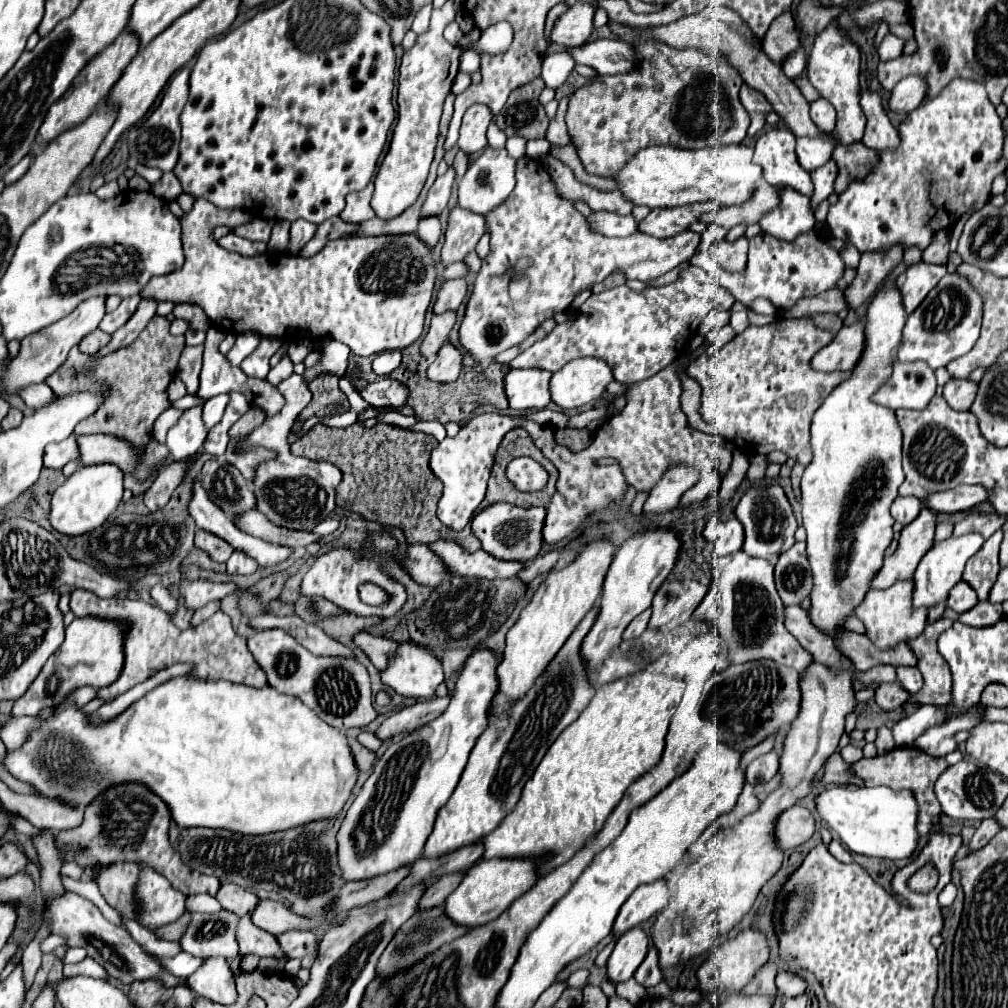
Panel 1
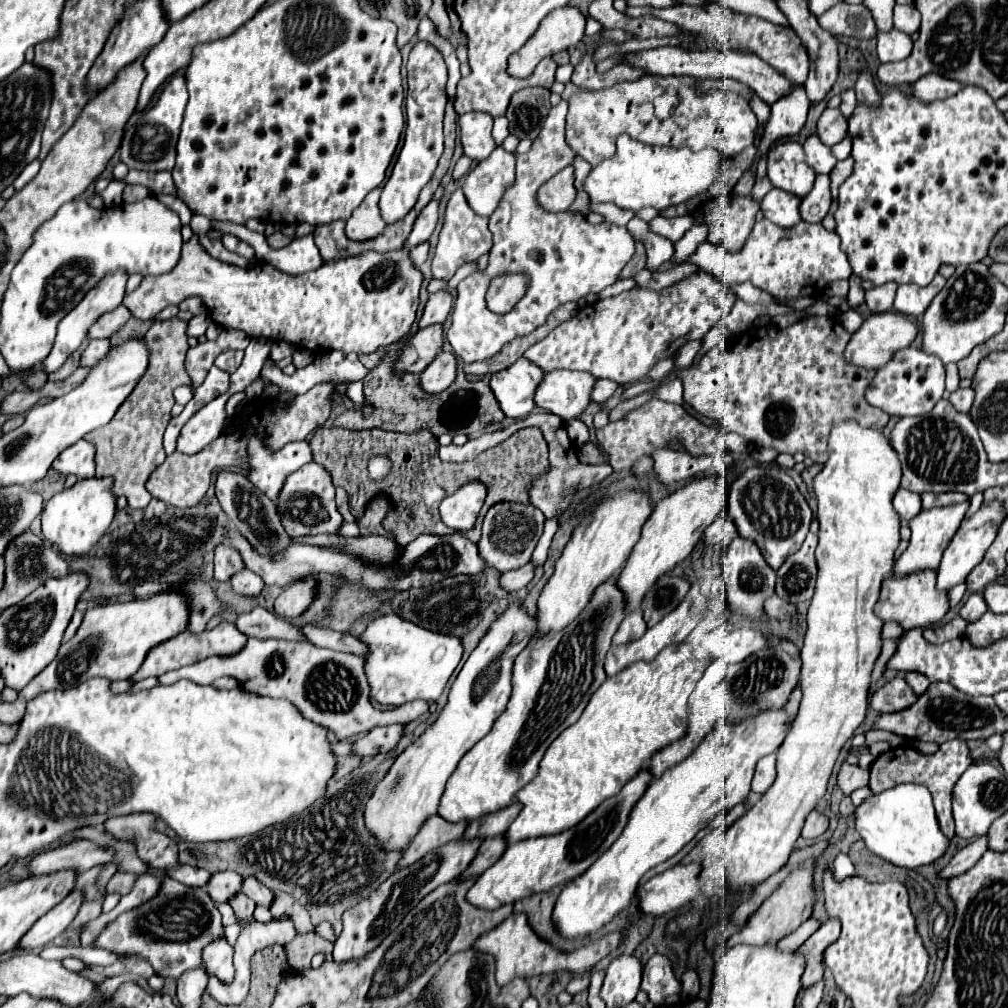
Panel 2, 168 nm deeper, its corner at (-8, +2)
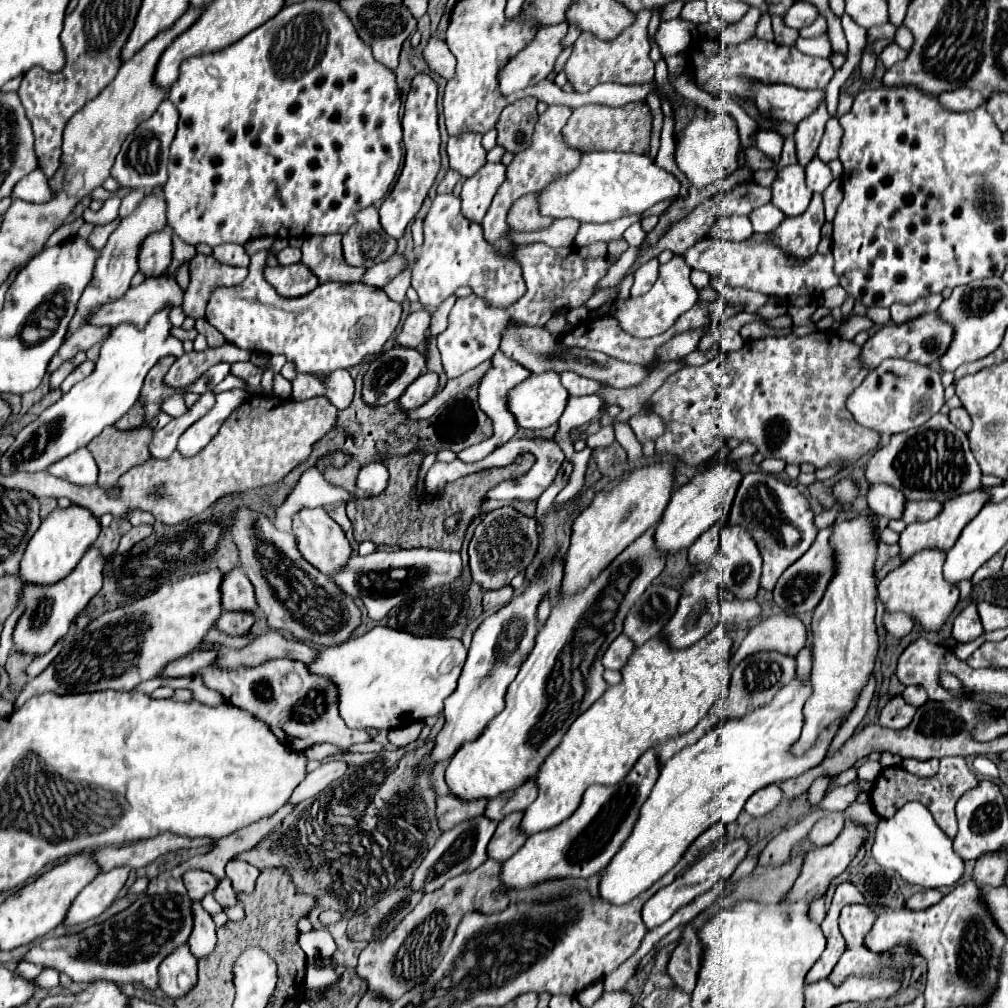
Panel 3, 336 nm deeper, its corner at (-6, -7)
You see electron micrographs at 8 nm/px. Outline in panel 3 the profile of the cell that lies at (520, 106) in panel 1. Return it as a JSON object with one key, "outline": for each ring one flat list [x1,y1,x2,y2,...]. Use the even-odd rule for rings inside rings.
{"outline":[[528,96,506,106,506,110,500,114,500,120,496,124,498,146,502,146,506,152,512,152,512,154,528,146,528,140,532,138,532,130,538,118,536,104,538,104,536,98]]}

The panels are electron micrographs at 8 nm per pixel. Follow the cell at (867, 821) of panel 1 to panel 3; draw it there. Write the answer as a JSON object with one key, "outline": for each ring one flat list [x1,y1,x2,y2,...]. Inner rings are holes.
{"outline":[[908,802,906,806,900,808,900,812,896,812,894,818,890,818,890,820,882,818,878,822,876,840,874,840,874,846,872,846,872,856,882,868,890,868,890,870,898,872,904,882,916,884,916,886,922,886,922,888,954,886,964,874,964,860,952,850,952,840,938,828,930,810,920,802]]}

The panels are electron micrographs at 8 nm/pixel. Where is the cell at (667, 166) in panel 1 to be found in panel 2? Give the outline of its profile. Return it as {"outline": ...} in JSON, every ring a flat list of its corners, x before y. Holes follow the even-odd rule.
{"outline":[[618,137,618,151,612,159,602,161,598,167,590,171,586,177,586,193,590,201,606,203,612,201,622,209,640,211,644,207,668,209,672,205,680,205,690,201,692,197,706,193,716,179,720,177,720,165,728,163,720,151,702,149,692,151,688,147,658,147,638,143,630,137]]}

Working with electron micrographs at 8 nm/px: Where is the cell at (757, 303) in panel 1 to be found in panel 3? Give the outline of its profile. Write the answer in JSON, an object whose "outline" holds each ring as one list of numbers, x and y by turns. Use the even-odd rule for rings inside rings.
{"outline":[[674,256,670,262,660,266,660,276,654,282,654,286,638,298,628,300,616,300,610,308,610,316,618,320,618,326,636,338,652,338,662,332,666,332,680,314,690,310,694,304,698,304,698,292,690,284,690,270,684,266,684,258]]}

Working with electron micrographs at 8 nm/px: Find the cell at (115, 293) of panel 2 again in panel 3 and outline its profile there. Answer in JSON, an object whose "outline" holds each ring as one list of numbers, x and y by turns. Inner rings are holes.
{"outline":[[152,190,144,196,144,200,140,202,140,206,126,218,120,220,118,228,110,234,106,246,100,252,100,258,96,260,94,266,94,276,90,280,90,284,86,286,86,290,82,292,80,300,78,300,78,310,76,310,76,318,72,318,72,326,68,330,68,334,72,330,78,330,80,326,84,326,84,314,90,314,92,308,102,306,104,302,112,302,120,296,126,294,126,290,130,288,130,280,132,276,138,272,138,254,140,254,140,246,144,244,144,240,148,238,148,234,160,232,164,230,166,224,166,202,164,202,164,194,160,190]]}

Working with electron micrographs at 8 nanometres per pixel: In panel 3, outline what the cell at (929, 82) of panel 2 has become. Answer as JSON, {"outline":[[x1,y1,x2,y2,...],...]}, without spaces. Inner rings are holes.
{"outline":[[956,90,956,92,944,92,938,96,940,104,946,106,948,110,952,112,970,112,970,110,976,110,980,106,984,106,984,96,976,90]]}

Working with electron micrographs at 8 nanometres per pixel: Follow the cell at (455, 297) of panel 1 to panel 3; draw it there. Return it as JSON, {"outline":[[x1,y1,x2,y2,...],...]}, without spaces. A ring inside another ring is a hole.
{"outline":[[426,310,412,312,402,326,402,332,396,336,394,344,402,348,418,348,424,342,424,334,428,332,428,318,430,314]]}

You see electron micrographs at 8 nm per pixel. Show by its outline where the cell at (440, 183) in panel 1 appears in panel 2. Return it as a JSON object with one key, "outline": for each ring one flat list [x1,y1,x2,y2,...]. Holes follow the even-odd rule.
{"outline":[[430,201,430,203,422,209,422,213,418,215,418,219,416,219,416,223,414,223,414,229,412,229,412,233,410,233,408,241,406,241,406,247,412,249,414,245,430,239,434,227,436,227,436,223,438,223,438,209,440,209,440,201]]}

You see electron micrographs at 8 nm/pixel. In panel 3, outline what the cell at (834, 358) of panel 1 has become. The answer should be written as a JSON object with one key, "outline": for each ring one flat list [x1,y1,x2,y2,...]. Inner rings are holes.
{"outline":[[926,312,914,320,908,320,904,324,892,324,892,326,882,326,874,336,870,336,870,340,862,346,862,362,868,368,876,368,882,360,886,358,904,358,904,360,912,360,924,366,930,366,934,362,940,360,940,356,946,354,950,342,952,342,952,334,954,334,954,326,944,322,938,312]]}

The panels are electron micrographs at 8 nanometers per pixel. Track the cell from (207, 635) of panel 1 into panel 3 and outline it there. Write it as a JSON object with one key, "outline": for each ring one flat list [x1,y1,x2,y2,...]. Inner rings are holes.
{"outline":[[194,650,192,654,172,662,168,670,164,670,162,676,190,676,196,672,202,672,202,668,210,666,218,656,218,650]]}

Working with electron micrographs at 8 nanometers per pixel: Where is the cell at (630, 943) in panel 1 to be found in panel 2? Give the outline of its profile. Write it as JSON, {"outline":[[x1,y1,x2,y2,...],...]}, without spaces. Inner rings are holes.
{"outline":[[618,955,606,973,600,997,608,1007,624,1007,634,1001,642,981,642,961,636,955]]}

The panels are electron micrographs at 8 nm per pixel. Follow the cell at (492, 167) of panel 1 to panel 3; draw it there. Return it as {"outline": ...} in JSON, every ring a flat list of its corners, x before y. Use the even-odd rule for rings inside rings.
{"outline":[[500,162,484,164,472,178,464,180,460,194,462,214,468,220,480,224,500,182,504,182,504,166]]}

